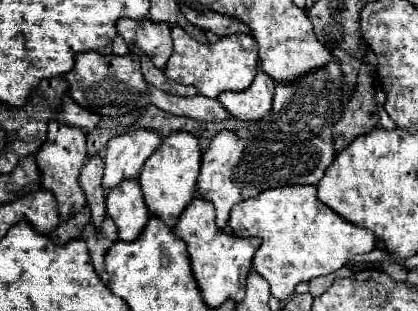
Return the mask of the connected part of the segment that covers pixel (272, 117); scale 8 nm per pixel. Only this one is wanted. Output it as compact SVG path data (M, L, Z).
M334 58L326 66L312 70L310 74L302 74L292 82L276 82L272 112L262 120L250 122L248 128L242 130L220 130L210 148L202 156L202 170L198 176L198 194L210 200L216 206L216 222L220 228L226 226L230 210L234 204L252 198L268 188L288 186L288 184L318 184L324 176L324 170L332 164L336 150L332 142L332 128L342 116L342 86L344 86L344 72L340 62Z

